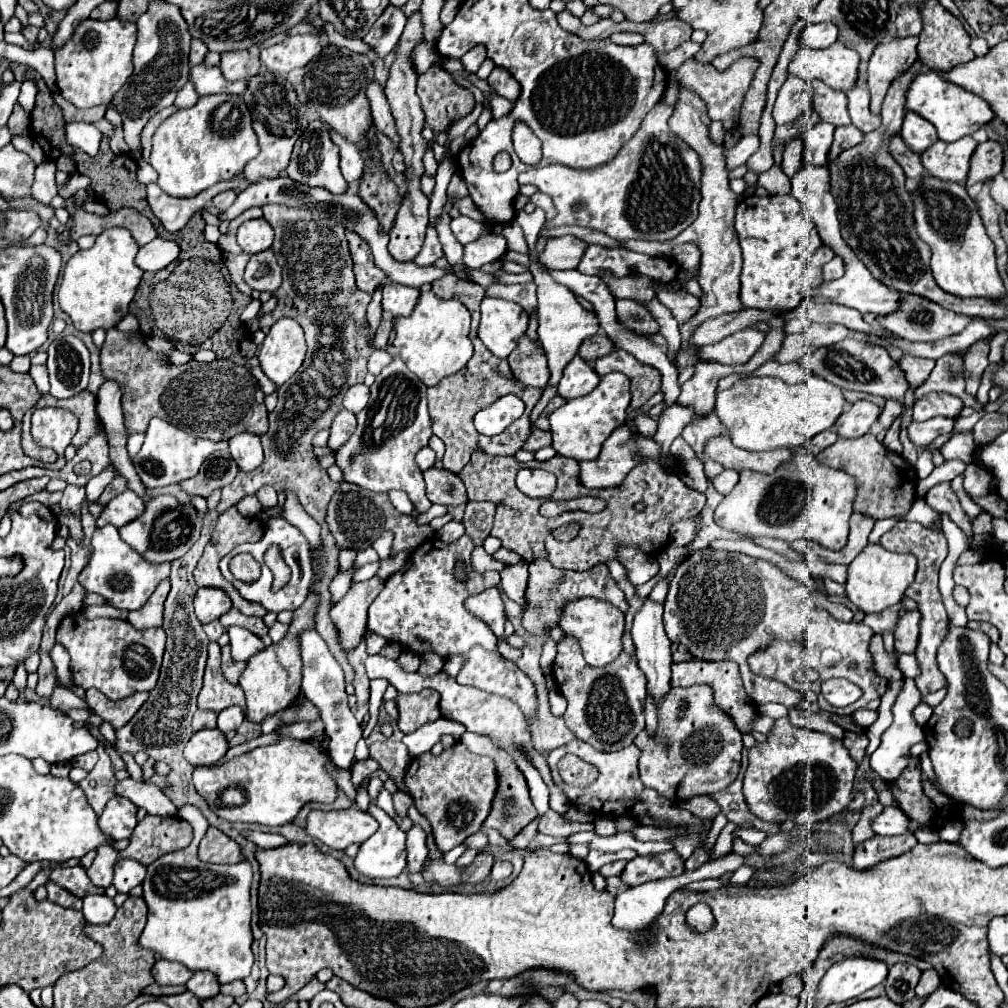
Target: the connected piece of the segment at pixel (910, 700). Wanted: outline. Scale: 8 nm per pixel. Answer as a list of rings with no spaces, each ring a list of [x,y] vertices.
[[[906,683],[902,687],[902,693],[898,695],[894,707],[892,707],[892,713],[894,713],[894,723],[884,731],[882,735],[882,743],[880,747],[870,755],[870,765],[874,767],[874,771],[886,781],[886,783],[892,783],[900,773],[902,769],[906,767],[906,759],[910,755],[910,747],[918,741],[924,741],[924,733],[922,733],[922,727],[914,721],[914,707],[922,701],[922,695],[918,691],[918,687],[914,683]]]

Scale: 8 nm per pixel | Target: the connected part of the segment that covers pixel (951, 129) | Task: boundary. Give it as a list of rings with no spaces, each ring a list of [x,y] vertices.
[[[934,71],[922,73],[922,75],[918,75],[918,79],[914,79],[914,83],[910,85],[910,91],[906,95],[906,109],[916,111],[924,119],[928,119],[936,127],[938,137],[946,143],[952,143],[964,135],[976,133],[980,127],[984,127],[994,117],[994,111],[988,107],[988,103],[982,97],[962,89],[960,85],[944,81]]]

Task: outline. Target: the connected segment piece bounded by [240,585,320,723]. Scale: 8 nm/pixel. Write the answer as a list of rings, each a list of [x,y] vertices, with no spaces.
[[[314,585],[308,591],[306,601],[302,603],[302,607],[298,607],[294,611],[294,619],[288,625],[288,633],[284,635],[284,639],[280,643],[272,643],[268,649],[256,653],[244,673],[240,675],[240,687],[244,689],[246,695],[246,717],[250,721],[260,723],[266,715],[280,711],[282,707],[290,705],[302,691],[302,655],[300,655],[300,635],[308,629],[316,629],[316,611],[318,611],[318,601],[320,595],[314,591]]]

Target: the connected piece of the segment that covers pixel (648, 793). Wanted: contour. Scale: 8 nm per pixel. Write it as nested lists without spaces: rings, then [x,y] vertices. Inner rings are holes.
[[[574,739],[562,747],[556,747],[552,751],[548,751],[548,765],[550,765],[550,771],[552,771],[552,779],[554,779],[554,785],[560,787],[564,791],[564,795],[568,797],[568,803],[572,805],[586,805],[590,807],[592,811],[598,813],[598,801],[600,803],[618,803],[618,801],[624,801],[624,807],[630,807],[632,809],[626,809],[626,813],[634,813],[636,817],[640,815],[650,815],[654,821],[658,823],[664,823],[664,825],[686,825],[686,827],[702,827],[706,833],[712,829],[712,819],[702,819],[702,817],[696,817],[692,815],[690,811],[678,807],[674,801],[666,799],[666,797],[660,797],[656,791],[652,789],[646,789],[640,781],[640,775],[638,775],[638,759],[640,759],[640,749],[636,745],[630,745],[630,747],[624,747],[620,751],[614,751],[614,753],[602,753],[602,751],[596,751],[594,747],[590,747],[588,743],[580,741],[580,739]],[[566,753],[574,753],[574,755],[582,755],[582,759],[586,759],[588,763],[594,763],[598,769],[600,769],[600,777],[594,785],[586,787],[586,789],[574,789],[574,787],[566,787],[558,775],[558,759]]]

